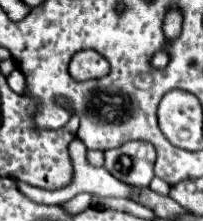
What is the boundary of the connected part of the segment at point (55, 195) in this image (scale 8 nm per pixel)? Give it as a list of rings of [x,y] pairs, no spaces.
[[[77,138],[71,142],[69,154],[71,154],[71,162],[73,162],[73,178],[67,186],[63,186],[59,190],[43,190],[43,188],[35,188],[35,186],[19,182],[17,184],[19,190],[25,196],[29,196],[33,202],[39,202],[39,204],[63,204],[81,192],[89,192],[97,198],[103,198],[103,196],[133,198],[137,188],[119,182],[105,168],[91,166],[87,162],[87,148]]]

